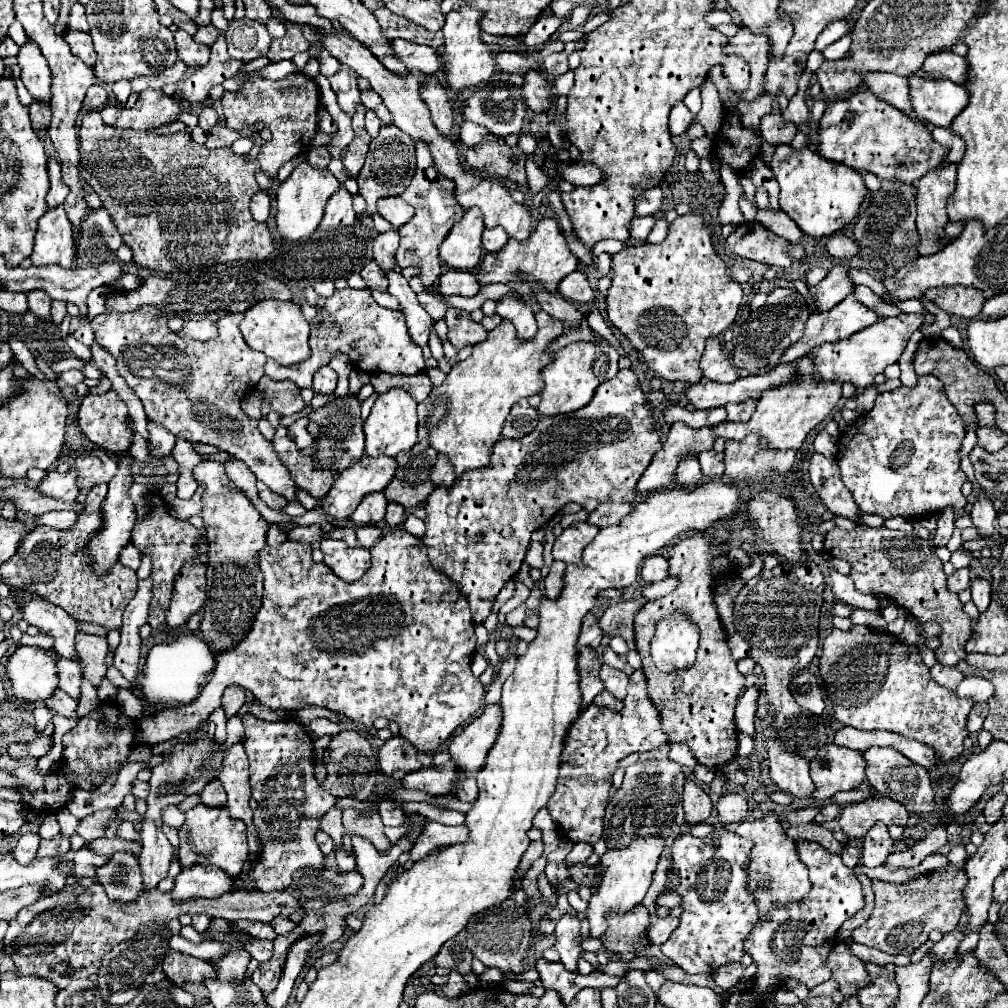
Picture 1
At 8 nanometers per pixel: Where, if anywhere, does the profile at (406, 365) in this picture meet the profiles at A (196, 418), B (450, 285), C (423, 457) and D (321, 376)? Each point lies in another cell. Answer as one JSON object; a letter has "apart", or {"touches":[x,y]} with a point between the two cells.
{"A":{"touches":[264,366]},"B":"apart","C":"apart","D":{"touches":[314,374]}}

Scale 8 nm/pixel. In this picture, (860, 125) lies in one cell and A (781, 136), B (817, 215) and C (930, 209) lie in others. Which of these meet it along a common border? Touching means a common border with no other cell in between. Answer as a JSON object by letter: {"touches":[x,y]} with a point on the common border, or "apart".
{"A":"apart","B":{"touches":[836,162]},"C":{"touches":[929,171]}}

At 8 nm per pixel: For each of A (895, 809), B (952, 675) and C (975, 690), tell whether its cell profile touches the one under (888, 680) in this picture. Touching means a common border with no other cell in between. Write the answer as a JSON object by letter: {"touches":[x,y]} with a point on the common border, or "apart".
{"A":"apart","B":{"touches":[938,683]},"C":{"touches":[964,697]}}

